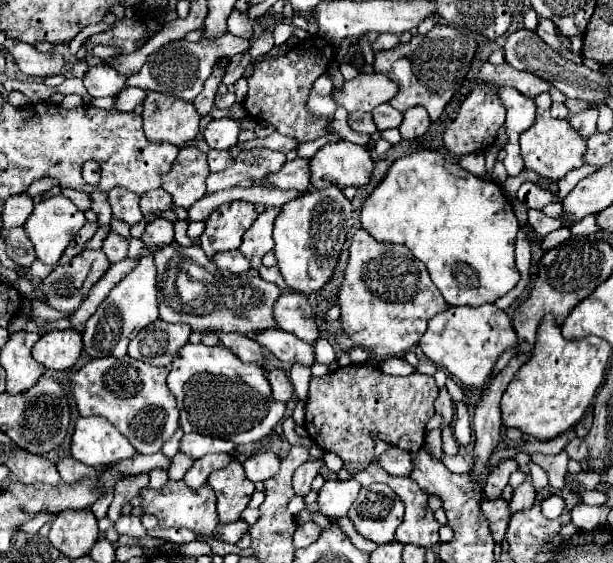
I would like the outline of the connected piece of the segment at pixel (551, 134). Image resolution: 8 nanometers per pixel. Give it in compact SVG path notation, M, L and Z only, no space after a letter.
M544 92L537 96L534 101L538 109L535 124L523 132L523 136L519 138L521 144L521 156L525 160L525 168L535 170L537 174L551 178L551 180L559 180L563 178L569 170L579 168L585 164L585 152L587 152L587 142L579 136L579 132L575 132L567 120L551 118L550 110L552 99L549 92Z

